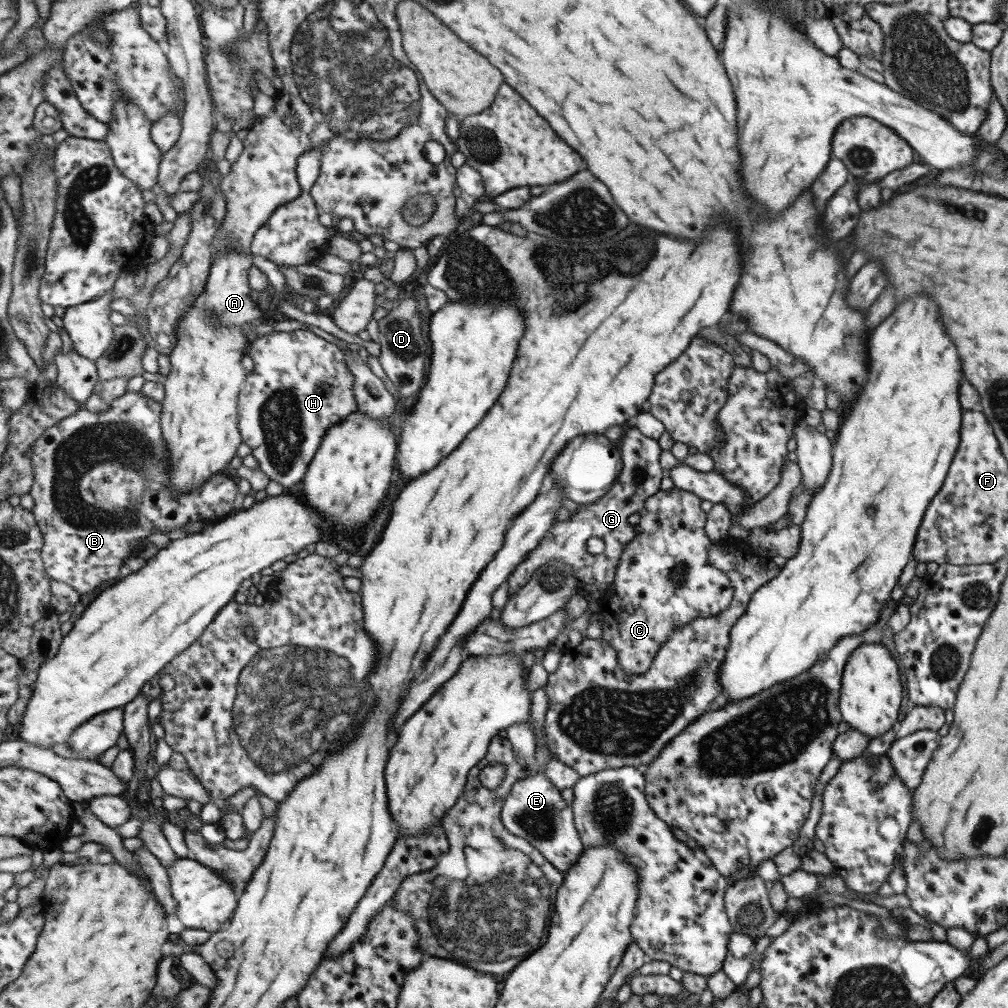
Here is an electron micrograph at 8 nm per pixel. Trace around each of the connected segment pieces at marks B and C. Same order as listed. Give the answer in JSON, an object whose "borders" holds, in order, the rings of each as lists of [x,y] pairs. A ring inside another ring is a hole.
{"borders":[[[[142,391],[125,393],[121,398],[112,402],[109,409],[103,413],[90,412],[85,408],[79,409],[79,412],[61,420],[57,426],[51,427],[31,447],[28,456],[32,460],[35,469],[35,482],[29,493],[34,499],[35,506],[33,511],[36,514],[38,525],[43,531],[45,540],[42,548],[42,557],[45,561],[46,571],[49,572],[52,580],[67,582],[67,584],[72,585],[73,588],[79,591],[81,595],[89,594],[93,591],[99,593],[109,582],[114,582],[115,579],[118,579],[122,566],[126,563],[125,560],[135,556],[140,551],[137,544],[139,544],[141,538],[147,538],[153,531],[168,534],[169,532],[175,532],[175,530],[181,530],[183,526],[193,524],[193,522],[212,523],[225,518],[235,511],[233,504],[235,504],[237,494],[240,493],[237,478],[231,479],[223,471],[211,476],[206,483],[196,488],[196,490],[192,490],[192,492],[176,492],[172,488],[172,484],[170,484],[170,472],[172,471],[172,468],[170,468],[170,454],[168,453],[168,446],[163,438],[162,431],[162,403],[154,398],[145,396]]],[[[680,489],[659,491],[648,496],[642,512],[653,514],[657,526],[649,533],[636,534],[620,554],[610,583],[615,594],[606,606],[600,604],[599,613],[605,617],[601,620],[601,640],[615,650],[618,663],[627,674],[641,675],[645,672],[650,667],[653,655],[667,640],[667,636],[671,636],[674,628],[682,627],[691,620],[716,616],[729,606],[732,599],[732,589],[725,574],[707,562],[709,547],[720,542],[709,541],[703,531],[705,513],[699,507],[701,501],[697,495]]]]}

